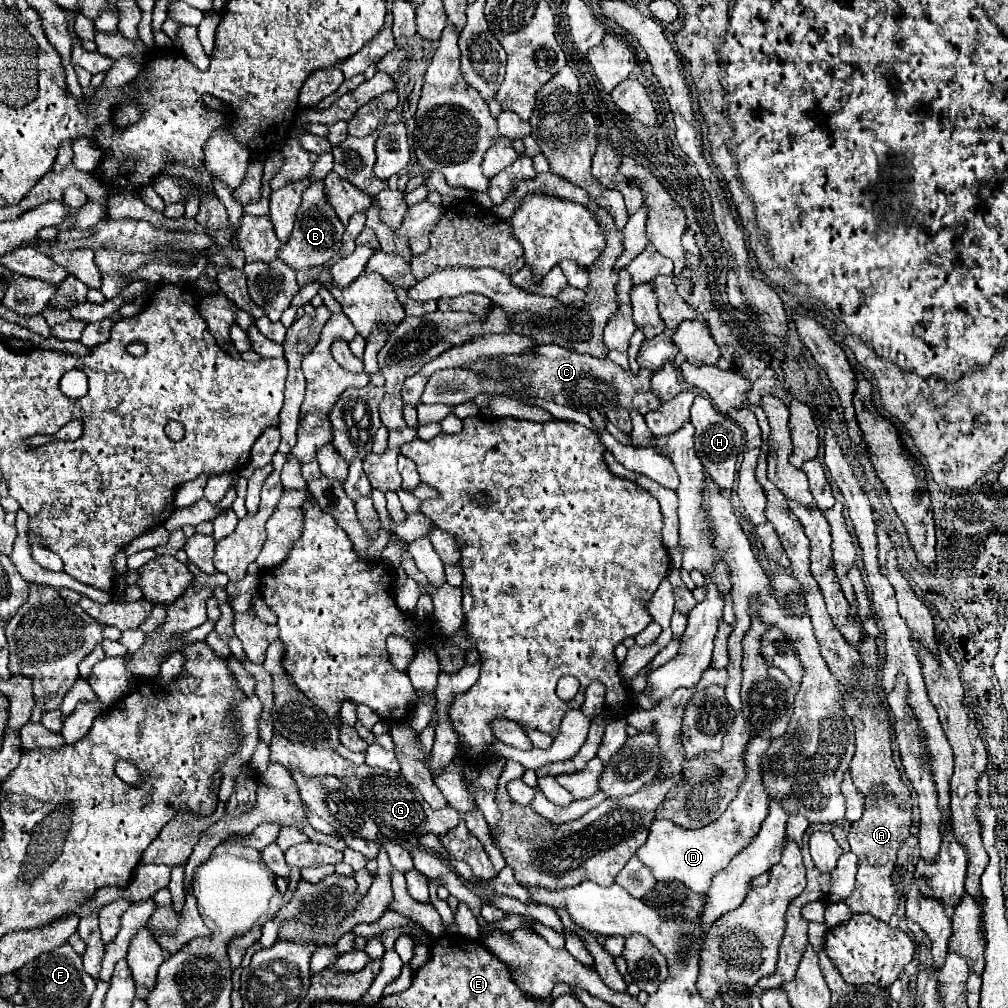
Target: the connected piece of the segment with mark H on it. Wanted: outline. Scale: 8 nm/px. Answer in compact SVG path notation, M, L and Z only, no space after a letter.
M697 396L691 406L691 424L695 426L695 450L697 450L701 464L705 466L705 470L709 472L713 482L721 490L729 492L733 486L733 480L735 480L735 472L737 472L737 458L745 452L743 428L739 428L739 424L735 424L735 420L731 420L729 416L719 414L711 406L711 402L703 396Z

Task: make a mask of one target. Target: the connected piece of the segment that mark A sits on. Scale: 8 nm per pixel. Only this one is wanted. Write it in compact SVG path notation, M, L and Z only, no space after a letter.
M879 796L879 800L871 804L871 808L865 808L861 820L851 824L849 844L851 850L859 856L857 888L845 900L851 912L855 914L869 912L875 918L889 922L901 900L901 894L897 892L891 880L891 872L897 864L897 850L909 838L909 828L911 828L911 804L907 804L907 808L899 808L899 804L891 804L891 800L887 800L885 796Z

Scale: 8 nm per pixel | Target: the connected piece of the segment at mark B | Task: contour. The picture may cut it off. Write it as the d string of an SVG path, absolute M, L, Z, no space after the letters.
M315 180L303 192L303 202L297 212L295 228L291 234L291 268L293 270L307 270L311 266L325 264L331 256L335 256L341 248L341 236L345 232L343 222L335 216L333 208L327 204L323 194L323 182Z

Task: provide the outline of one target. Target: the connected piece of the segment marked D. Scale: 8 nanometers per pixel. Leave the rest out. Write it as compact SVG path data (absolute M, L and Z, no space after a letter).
M761 736L751 738L751 744L747 744L743 752L747 776L739 786L737 796L733 798L733 802L727 806L725 814L719 820L699 830L683 830L681 826L675 826L671 820L655 820L651 824L649 838L637 850L637 854L651 868L651 872L659 882L679 880L689 890L705 894L711 884L711 878L719 870L723 870L731 862L731 858L735 858L747 844L751 844L751 840L759 832L761 822L769 814L769 796L767 790L763 788L761 770L759 770L759 756L769 748L769 744L771 740Z

